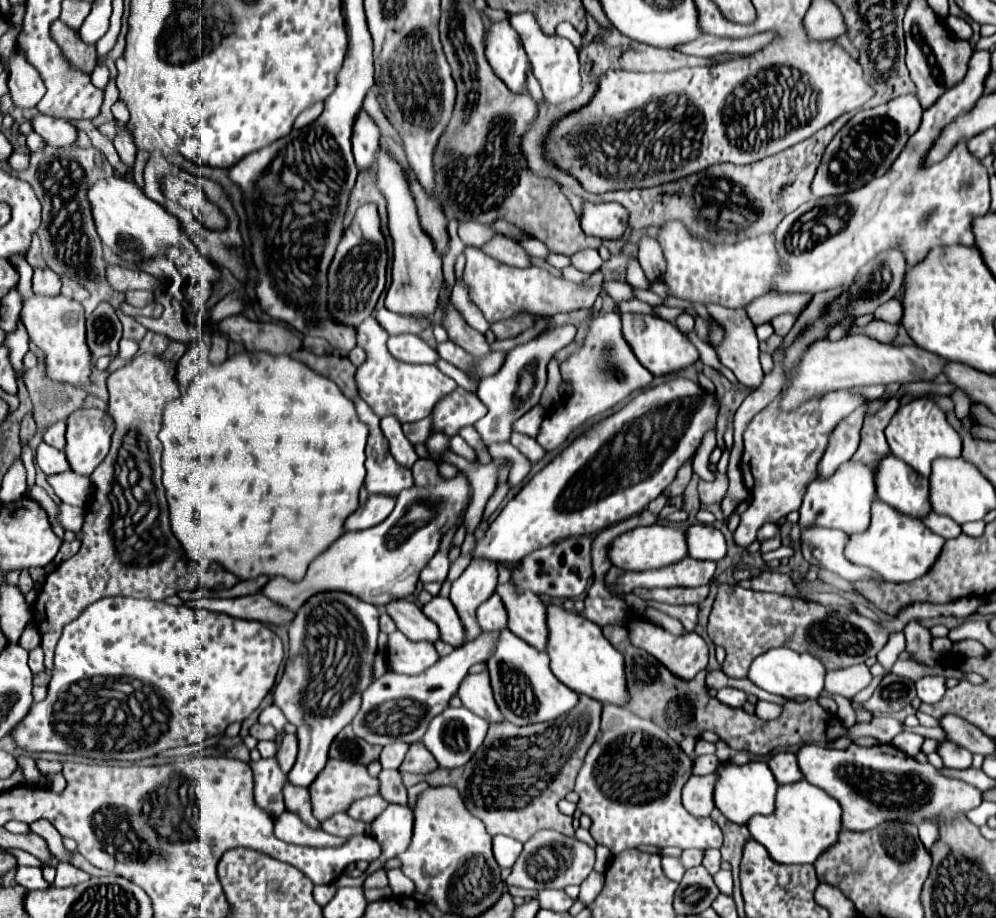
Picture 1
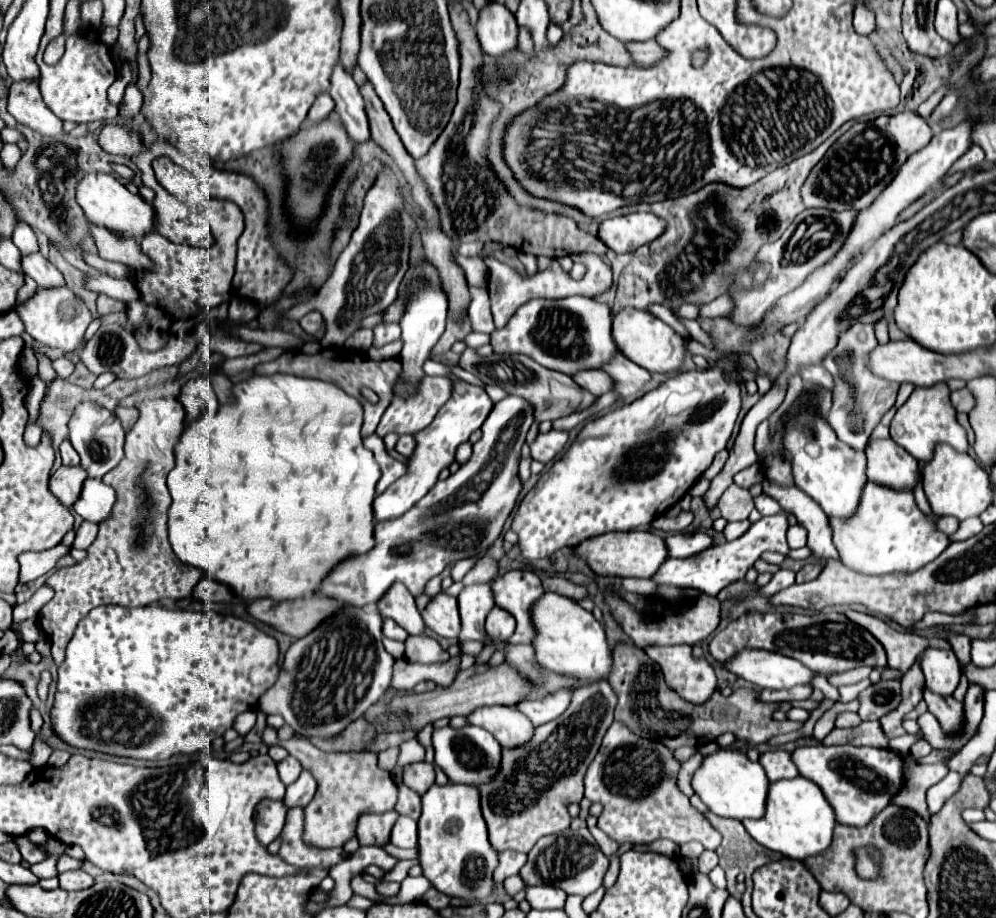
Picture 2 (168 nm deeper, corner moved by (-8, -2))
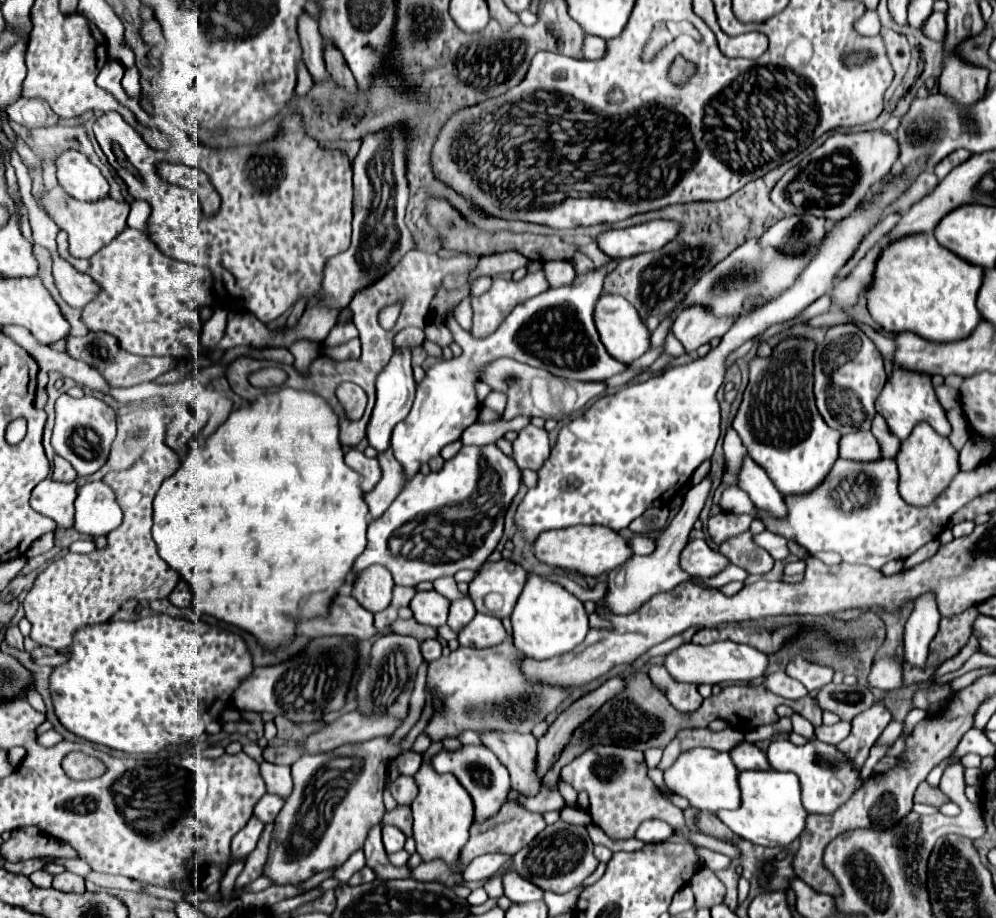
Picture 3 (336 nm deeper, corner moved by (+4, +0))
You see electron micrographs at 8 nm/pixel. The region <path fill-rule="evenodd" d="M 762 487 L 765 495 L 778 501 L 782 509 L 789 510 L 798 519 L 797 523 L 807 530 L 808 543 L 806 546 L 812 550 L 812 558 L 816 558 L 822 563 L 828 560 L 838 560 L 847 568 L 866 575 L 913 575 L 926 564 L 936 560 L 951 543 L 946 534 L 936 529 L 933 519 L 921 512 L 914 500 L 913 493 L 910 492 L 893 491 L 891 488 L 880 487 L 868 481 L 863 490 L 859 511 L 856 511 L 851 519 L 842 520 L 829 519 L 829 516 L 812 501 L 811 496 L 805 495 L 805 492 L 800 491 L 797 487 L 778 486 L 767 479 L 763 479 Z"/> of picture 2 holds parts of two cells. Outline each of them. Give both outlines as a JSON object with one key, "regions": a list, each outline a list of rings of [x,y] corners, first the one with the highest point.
{"regions":[[[[763,479],[763,493],[778,501],[784,510],[789,510],[798,520],[797,523],[807,530],[806,546],[812,550],[812,558],[820,562],[840,559],[833,543],[833,528],[829,516],[797,487],[782,487],[771,480]]],[[[868,481],[859,511],[851,519],[829,519],[841,562],[860,574],[913,575],[936,560],[951,540],[936,529],[931,517],[921,512],[914,498],[913,493],[893,491]]]]}

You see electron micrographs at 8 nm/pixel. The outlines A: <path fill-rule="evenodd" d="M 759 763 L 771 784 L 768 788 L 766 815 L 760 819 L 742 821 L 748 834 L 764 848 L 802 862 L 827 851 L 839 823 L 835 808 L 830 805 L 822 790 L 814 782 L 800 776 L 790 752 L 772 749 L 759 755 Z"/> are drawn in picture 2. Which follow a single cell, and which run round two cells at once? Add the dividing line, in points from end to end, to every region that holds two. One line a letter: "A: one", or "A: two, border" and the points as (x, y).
A: two, border (799, 776), (784, 779), (770, 782)

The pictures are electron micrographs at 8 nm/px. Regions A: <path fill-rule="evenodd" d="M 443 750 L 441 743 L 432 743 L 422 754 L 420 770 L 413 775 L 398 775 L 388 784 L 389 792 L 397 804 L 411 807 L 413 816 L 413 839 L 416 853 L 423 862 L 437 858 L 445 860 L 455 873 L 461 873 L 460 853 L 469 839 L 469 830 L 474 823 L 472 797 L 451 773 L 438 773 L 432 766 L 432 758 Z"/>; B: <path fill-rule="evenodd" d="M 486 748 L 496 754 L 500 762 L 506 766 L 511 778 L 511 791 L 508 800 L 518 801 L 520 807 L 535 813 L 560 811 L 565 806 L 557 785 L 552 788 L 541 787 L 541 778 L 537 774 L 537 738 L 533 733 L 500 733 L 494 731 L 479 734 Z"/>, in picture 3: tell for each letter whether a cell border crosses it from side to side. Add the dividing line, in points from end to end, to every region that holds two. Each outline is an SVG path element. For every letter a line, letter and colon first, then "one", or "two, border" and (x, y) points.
A: two, border (413, 776), (418, 791), (410, 804), (411, 806)
B: two, border (541, 787), (535, 796), (530, 797), (520, 795), (514, 789), (512, 790)

